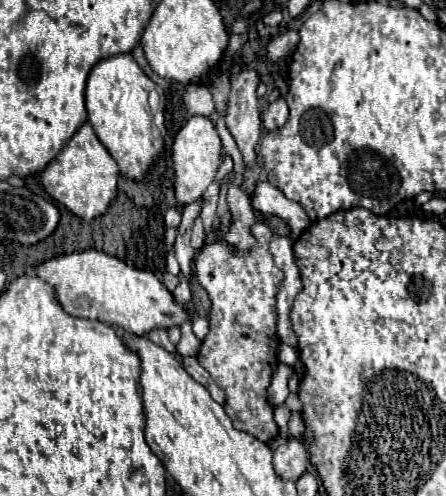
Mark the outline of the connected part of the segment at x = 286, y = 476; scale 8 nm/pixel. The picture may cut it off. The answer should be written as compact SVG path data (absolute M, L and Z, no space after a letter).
M291 438L287 444L279 446L273 452L273 468L283 480L297 480L309 462L307 448L301 440Z

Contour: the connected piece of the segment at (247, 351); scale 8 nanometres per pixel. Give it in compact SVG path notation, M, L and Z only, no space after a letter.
M263 222L251 226L255 244L243 252L237 244L229 244L225 236L205 244L195 260L195 278L207 290L211 300L209 334L199 350L199 364L213 376L217 386L227 394L225 412L231 416L237 430L249 432L261 442L269 442L279 434L273 420L273 404L267 398L267 388L279 366L279 336L277 336L277 292L283 284L283 270L275 266L269 252L273 232Z

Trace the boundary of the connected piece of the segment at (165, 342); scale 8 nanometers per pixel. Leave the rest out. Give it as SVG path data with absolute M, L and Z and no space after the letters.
M155 328L155 330L151 330L151 332L147 334L147 338L149 338L149 340L153 340L155 344L163 346L163 348L165 348L165 350L169 350L171 354L175 354L175 352L177 352L177 350L175 350L175 346L169 342L169 334L167 334L167 330L165 330L165 328L159 328L159 330Z

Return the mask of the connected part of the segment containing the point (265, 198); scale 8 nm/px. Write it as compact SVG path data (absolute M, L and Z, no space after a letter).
M259 182L257 184L257 190L255 190L251 202L253 202L253 208L257 208L261 214L283 218L291 228L291 238L293 240L297 240L301 236L301 232L311 222L307 212L303 212L301 204L295 204L295 200L287 200L283 196L283 192L279 192L269 182Z

